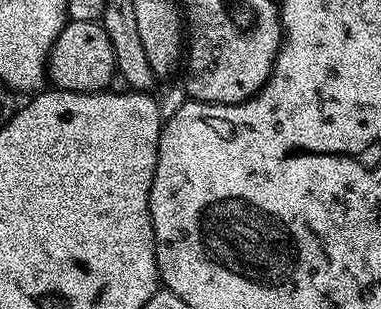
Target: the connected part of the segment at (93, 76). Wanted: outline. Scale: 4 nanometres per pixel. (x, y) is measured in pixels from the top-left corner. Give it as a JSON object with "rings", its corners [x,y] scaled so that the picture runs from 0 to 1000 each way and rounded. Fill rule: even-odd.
{"rings":[[[181,68],[152,126],[142,126],[121,249],[144,285],[186,301],[268,301],[307,236],[299,152],[262,68]]]}

